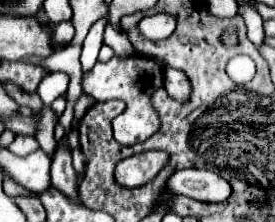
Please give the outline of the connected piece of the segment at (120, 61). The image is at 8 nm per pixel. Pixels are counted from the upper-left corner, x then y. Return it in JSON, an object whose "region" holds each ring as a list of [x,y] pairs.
{"region":[[[113,55],[107,63],[97,61],[91,71],[83,73],[81,87],[93,99],[121,99],[121,101],[125,101],[127,109],[112,121],[114,138],[121,145],[141,143],[159,131],[161,121],[159,121],[157,109],[151,103],[151,97],[159,87],[163,87],[163,69],[155,59],[151,59],[151,57],[137,59],[137,55],[129,55],[129,57]]]}

